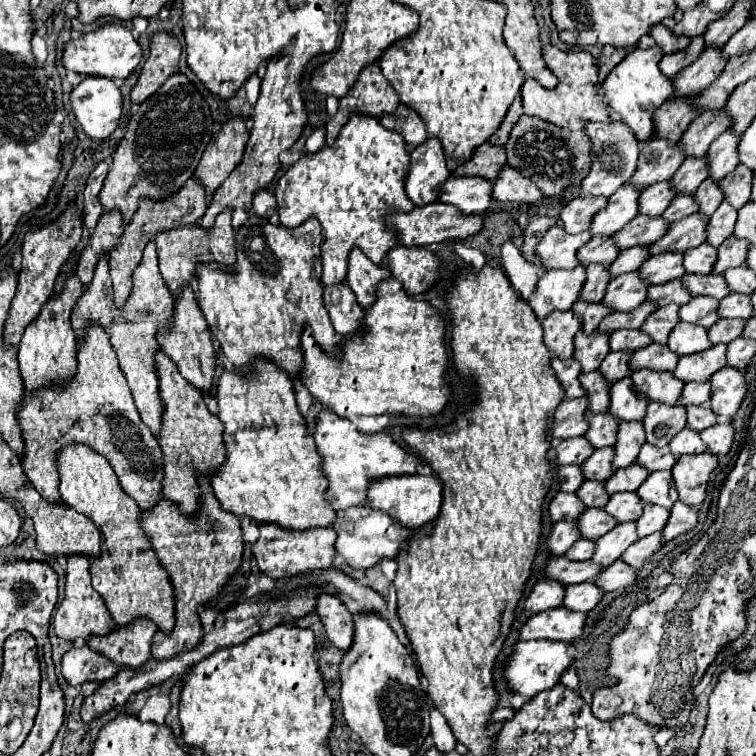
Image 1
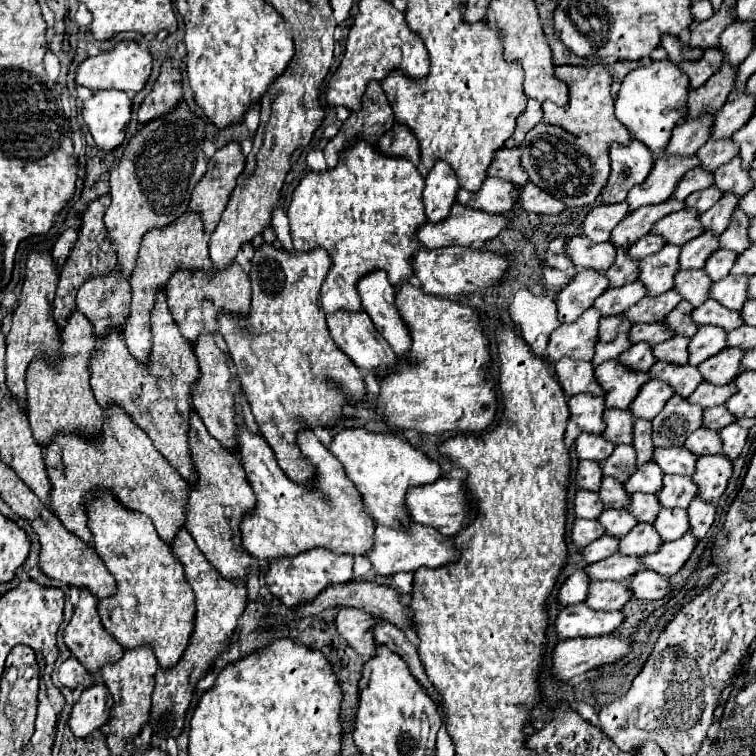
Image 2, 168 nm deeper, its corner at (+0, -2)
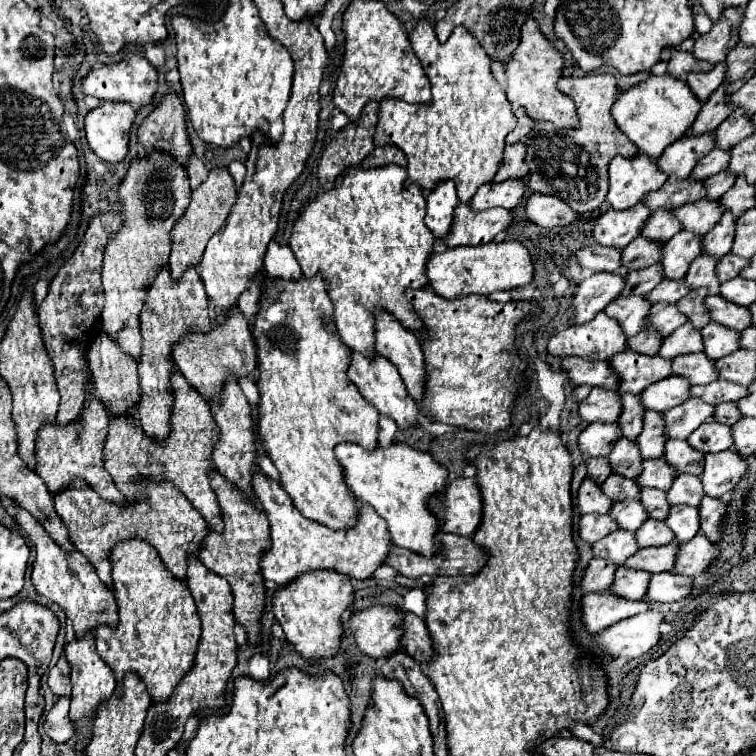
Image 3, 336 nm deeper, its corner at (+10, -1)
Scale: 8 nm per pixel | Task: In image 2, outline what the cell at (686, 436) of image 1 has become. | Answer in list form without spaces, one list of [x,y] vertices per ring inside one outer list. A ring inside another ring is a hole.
[[[699,428],[687,438],[685,446],[697,456],[707,456],[707,454],[719,454],[723,448],[723,440],[719,432],[709,428]]]

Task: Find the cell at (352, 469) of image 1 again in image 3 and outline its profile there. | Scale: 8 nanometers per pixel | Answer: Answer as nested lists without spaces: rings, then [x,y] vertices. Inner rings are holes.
[[[397,441],[389,447],[377,445],[373,451],[359,443],[339,443],[333,451],[343,469],[347,487],[357,499],[369,503],[385,519],[393,543],[419,555],[433,555],[433,551],[437,551],[437,547],[433,547],[437,519],[427,509],[427,499],[445,489],[447,469],[435,463],[429,453]]]

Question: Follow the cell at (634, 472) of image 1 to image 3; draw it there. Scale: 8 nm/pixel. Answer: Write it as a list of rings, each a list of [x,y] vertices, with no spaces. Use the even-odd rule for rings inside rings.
[[[647,459],[643,461],[643,471],[635,479],[639,487],[653,487],[653,489],[665,489],[673,481],[673,467],[665,463],[665,459]]]

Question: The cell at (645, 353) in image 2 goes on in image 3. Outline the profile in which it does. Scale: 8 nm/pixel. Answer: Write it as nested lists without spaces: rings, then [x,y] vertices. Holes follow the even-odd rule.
[[[641,331],[633,339],[627,341],[627,349],[653,357],[653,355],[657,355],[657,347],[661,345],[661,341],[663,339],[661,339],[661,335],[657,335],[657,331]]]

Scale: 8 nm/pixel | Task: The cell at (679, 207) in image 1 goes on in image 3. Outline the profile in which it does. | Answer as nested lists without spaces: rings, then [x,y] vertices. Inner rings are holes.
[[[721,171],[721,173],[717,173],[717,175],[709,177],[709,179],[705,179],[703,181],[703,187],[707,191],[705,197],[707,199],[719,199],[725,191],[729,191],[729,187],[733,185],[733,181],[735,181],[735,175],[729,175],[725,171]]]

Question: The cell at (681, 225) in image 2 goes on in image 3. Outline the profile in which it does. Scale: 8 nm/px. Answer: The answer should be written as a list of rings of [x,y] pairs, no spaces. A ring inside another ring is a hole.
[[[705,197],[693,203],[685,203],[671,213],[679,219],[683,231],[691,231],[695,235],[705,235],[705,231],[709,231],[709,227],[713,227],[713,223],[717,223],[717,219],[723,215],[719,203]]]

